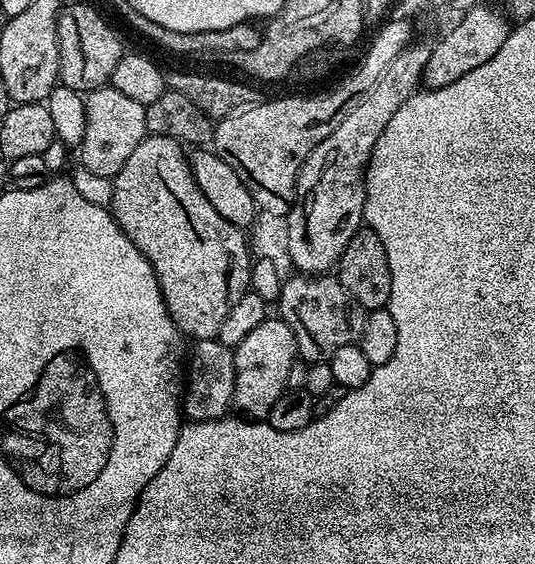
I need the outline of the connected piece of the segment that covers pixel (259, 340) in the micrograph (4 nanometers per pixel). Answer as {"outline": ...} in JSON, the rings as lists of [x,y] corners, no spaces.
{"outline":[[[268,317],[240,345],[233,348],[236,381],[234,382],[235,408],[239,407],[243,416],[254,421],[262,421],[269,416],[272,405],[276,405],[276,397],[286,390],[288,368],[299,358],[296,337],[292,337],[292,329],[283,319]]]}

